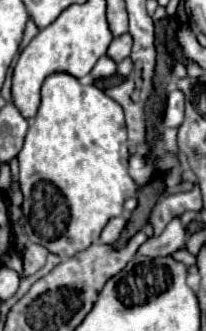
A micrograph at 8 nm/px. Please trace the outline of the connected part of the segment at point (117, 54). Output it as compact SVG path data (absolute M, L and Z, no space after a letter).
M125 33L125 35L121 35L121 37L115 37L115 39L111 41L109 49L107 49L107 55L109 55L115 63L119 63L119 61L123 61L125 57L129 57L129 53L131 53L131 43L133 43L133 39L131 39L129 33Z

